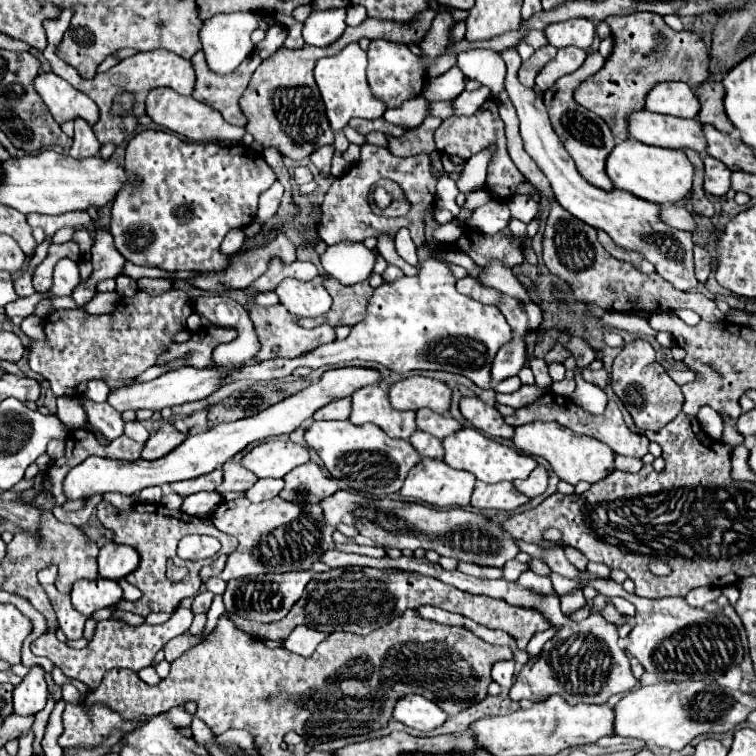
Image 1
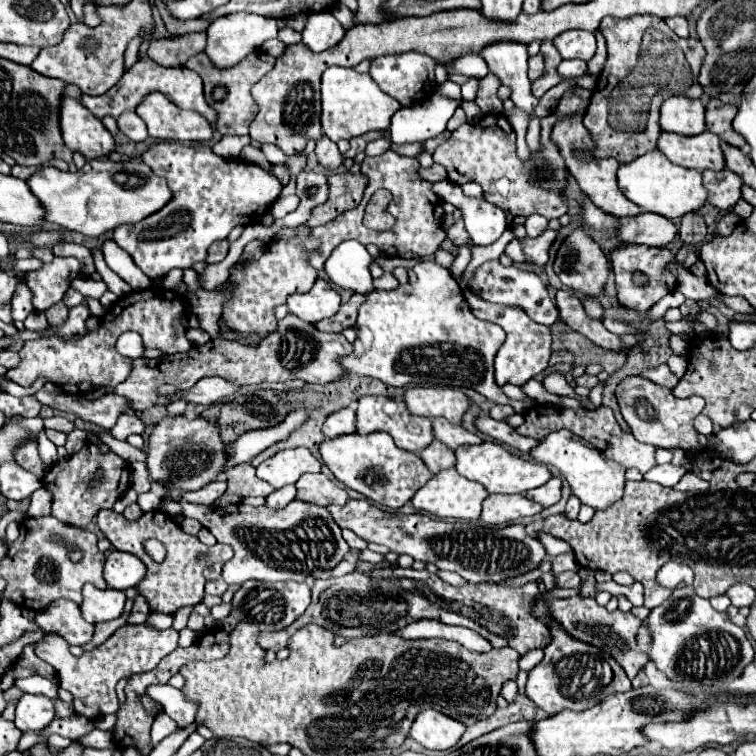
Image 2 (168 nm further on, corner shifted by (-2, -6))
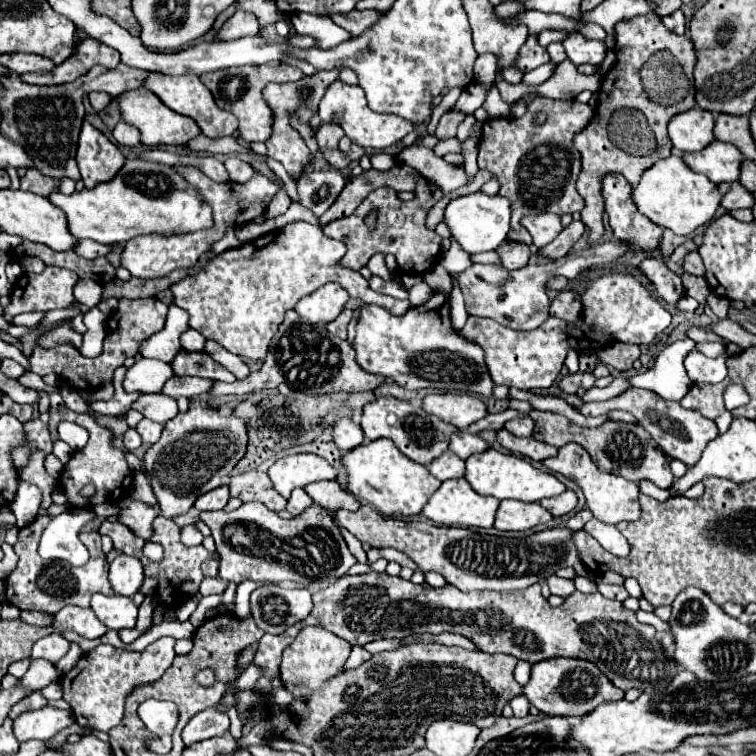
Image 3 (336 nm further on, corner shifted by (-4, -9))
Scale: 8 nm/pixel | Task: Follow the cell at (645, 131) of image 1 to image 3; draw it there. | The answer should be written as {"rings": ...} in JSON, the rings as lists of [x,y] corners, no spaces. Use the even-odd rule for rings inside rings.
{"rings":[[[715,140],[711,146],[707,146],[707,150],[695,154],[683,154],[683,160],[693,172],[701,172],[711,182],[721,184],[739,180],[741,164],[745,158],[735,146]]]}

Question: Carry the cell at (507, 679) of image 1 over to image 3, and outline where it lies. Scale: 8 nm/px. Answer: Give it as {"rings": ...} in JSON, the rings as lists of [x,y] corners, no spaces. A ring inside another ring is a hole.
{"rings":[[[515,696],[509,704],[511,704],[511,708],[513,708],[513,712],[515,712],[517,718],[523,718],[523,716],[529,714],[529,702],[523,696]]]}

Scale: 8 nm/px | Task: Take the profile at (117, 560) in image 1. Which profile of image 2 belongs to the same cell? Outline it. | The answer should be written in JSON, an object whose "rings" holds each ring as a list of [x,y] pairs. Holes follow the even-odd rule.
{"rings":[[[111,551],[105,559],[103,577],[111,589],[129,589],[145,577],[145,571],[145,563],[137,555]]]}

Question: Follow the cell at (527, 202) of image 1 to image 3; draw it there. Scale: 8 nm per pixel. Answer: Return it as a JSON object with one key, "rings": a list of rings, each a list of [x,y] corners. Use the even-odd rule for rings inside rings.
{"rings":[[[543,212],[543,214],[535,214],[535,216],[523,216],[521,224],[533,236],[533,244],[537,248],[547,246],[563,230],[561,218],[557,214],[551,214],[551,212]]]}

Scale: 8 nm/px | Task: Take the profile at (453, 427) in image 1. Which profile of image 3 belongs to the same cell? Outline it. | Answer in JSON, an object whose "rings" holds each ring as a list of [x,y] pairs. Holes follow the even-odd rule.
{"rings":[[[455,432],[455,434],[451,436],[449,450],[455,452],[461,460],[467,460],[471,454],[477,454],[477,452],[485,452],[485,450],[489,450],[489,444],[487,444],[485,440],[481,440],[479,436],[475,436],[475,434]]]}

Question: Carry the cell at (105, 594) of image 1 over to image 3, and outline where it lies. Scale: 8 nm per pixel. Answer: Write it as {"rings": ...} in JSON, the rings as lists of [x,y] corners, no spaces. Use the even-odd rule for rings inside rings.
{"rings":[[[95,594],[91,598],[91,610],[111,630],[135,628],[135,622],[137,622],[137,606],[133,604],[131,598],[117,596],[117,594],[115,596]]]}

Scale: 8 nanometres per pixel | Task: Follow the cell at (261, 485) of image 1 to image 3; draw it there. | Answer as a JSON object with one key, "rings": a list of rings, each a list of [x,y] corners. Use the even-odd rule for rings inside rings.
{"rings":[[[295,490],[295,492],[291,494],[289,502],[287,502],[287,510],[289,510],[293,516],[297,516],[297,514],[301,514],[305,508],[309,508],[311,504],[313,504],[313,500],[307,496],[305,490]]]}

